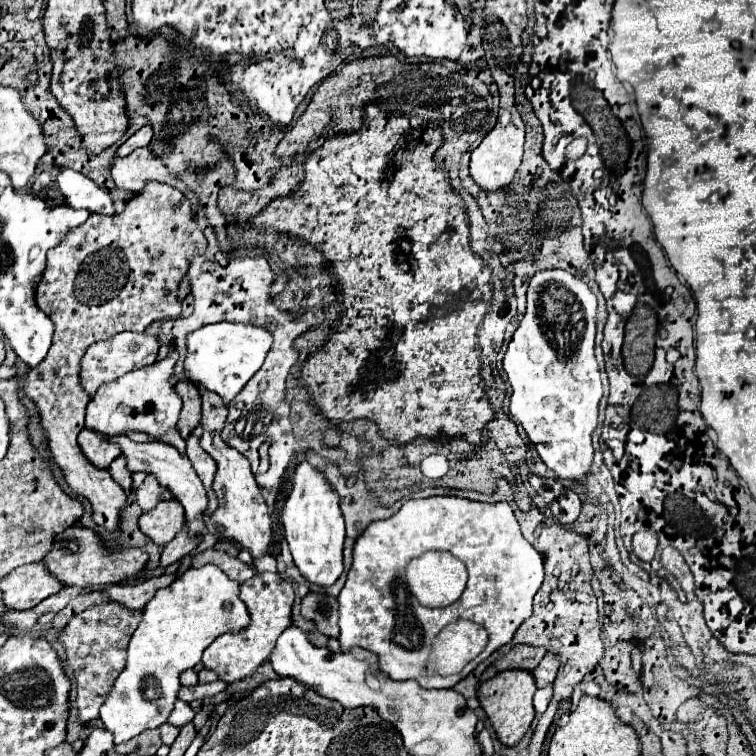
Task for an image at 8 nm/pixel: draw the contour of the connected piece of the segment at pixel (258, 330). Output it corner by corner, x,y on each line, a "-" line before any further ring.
214,323
204,325
202,329
188,335
188,357
186,371
190,371
190,379
196,385
206,387
222,397
224,403
230,403
242,387
254,377
254,373
262,367
268,351
272,347
272,333
258,325
242,325
242,323

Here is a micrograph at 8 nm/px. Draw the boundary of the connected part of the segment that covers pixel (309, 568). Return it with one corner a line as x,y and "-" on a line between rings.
302,461
294,473
292,493
282,509
282,525
292,557
300,573
316,585
332,585
342,575
342,549
344,549
344,517
340,497
328,483
322,471

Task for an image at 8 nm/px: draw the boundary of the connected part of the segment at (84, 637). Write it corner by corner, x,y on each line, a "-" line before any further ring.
104,603
86,609
84,613
76,615
60,633
60,641
68,653
68,665
74,671
78,683
78,715
82,723
92,723
98,717
98,709
102,707
110,687
114,685
116,677
126,667
126,649
132,633
136,631
142,619
142,609
128,609
120,603

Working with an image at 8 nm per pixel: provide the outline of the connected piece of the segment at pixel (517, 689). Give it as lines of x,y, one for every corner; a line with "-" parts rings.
506,669
500,671
498,675
494,675
492,679
484,681
478,689
478,701
482,705
482,709
486,711
496,737
500,739
500,743
512,747
516,745
528,731
532,719
534,719
534,707
532,707
532,697
536,693
536,683
534,683
534,675
526,669

